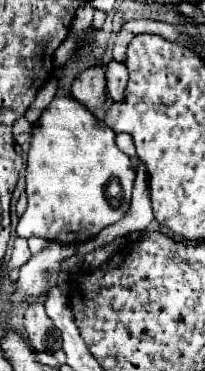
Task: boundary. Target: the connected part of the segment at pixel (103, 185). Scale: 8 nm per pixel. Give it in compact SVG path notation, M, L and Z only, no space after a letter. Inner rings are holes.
M58 94L58 96L46 106L46 110L42 112L40 120L34 124L34 134L32 134L32 142L30 142L28 168L26 168L26 196L28 196L28 208L26 208L24 216L22 216L20 222L18 222L18 228L16 228L18 236L22 236L22 238L40 236L40 238L46 238L46 240L50 240L50 242L60 242L60 244L72 242L72 244L78 246L78 244L82 244L82 242L94 238L94 236L96 236L100 230L104 230L106 226L116 224L118 220L122 220L122 218L126 216L126 212L128 212L128 208L130 208L132 184L134 184L134 176L136 176L136 174L134 174L134 166L132 166L130 158L118 150L118 146L116 146L116 142L114 142L114 136L116 136L116 134L114 134L104 122L96 120L94 114L92 114L88 108L84 108L82 104L78 104L76 100L68 100L66 96Z

